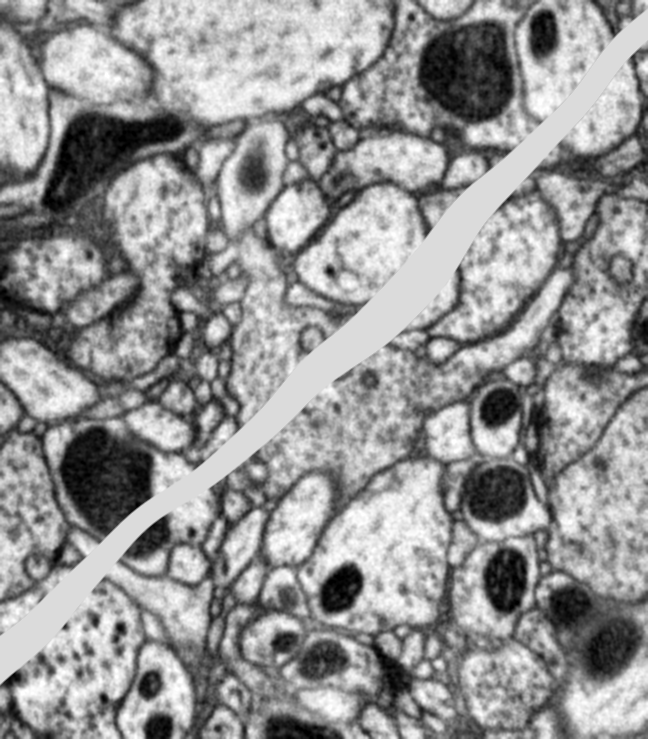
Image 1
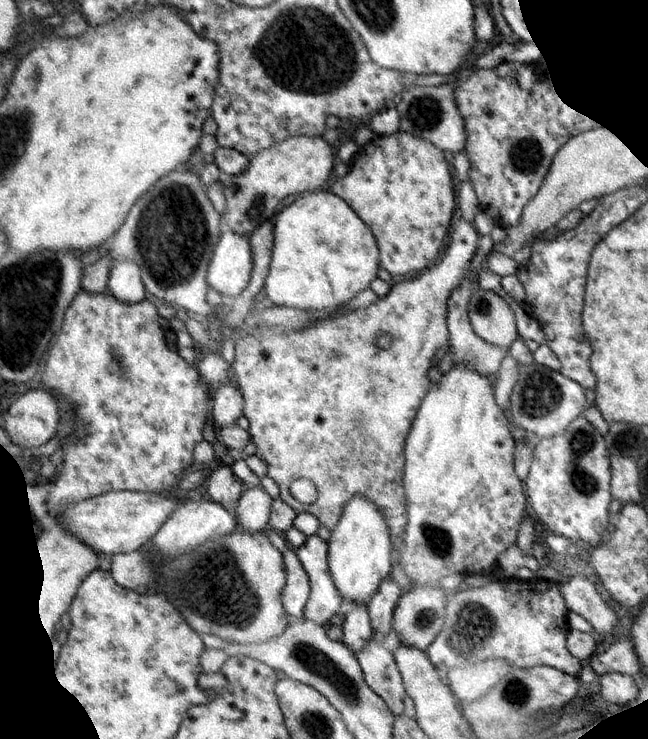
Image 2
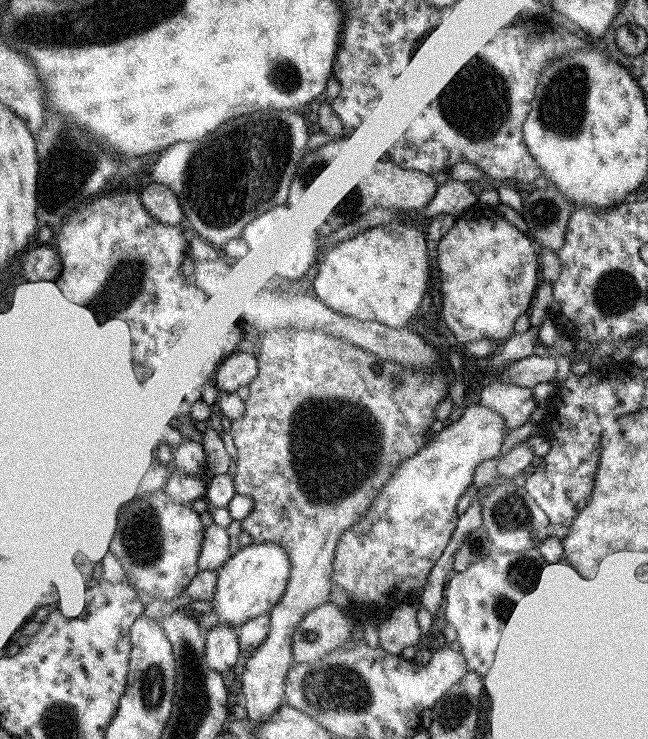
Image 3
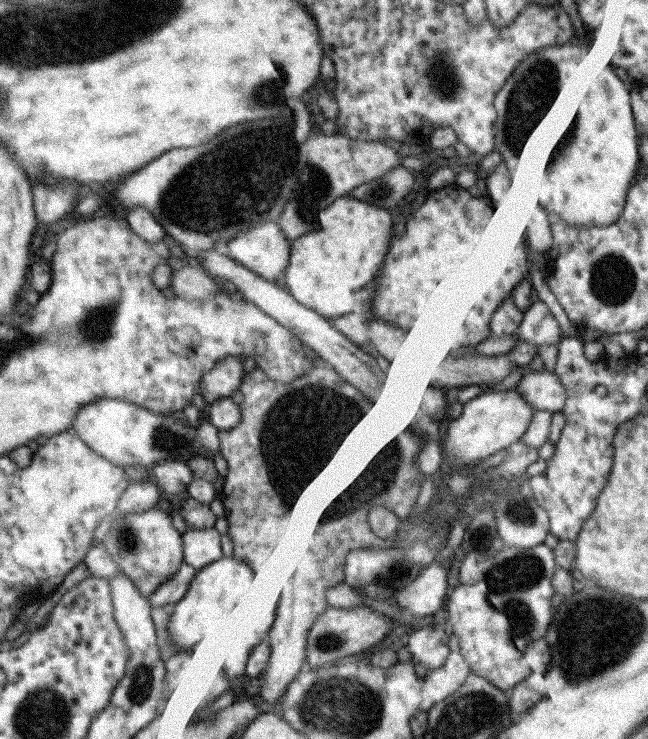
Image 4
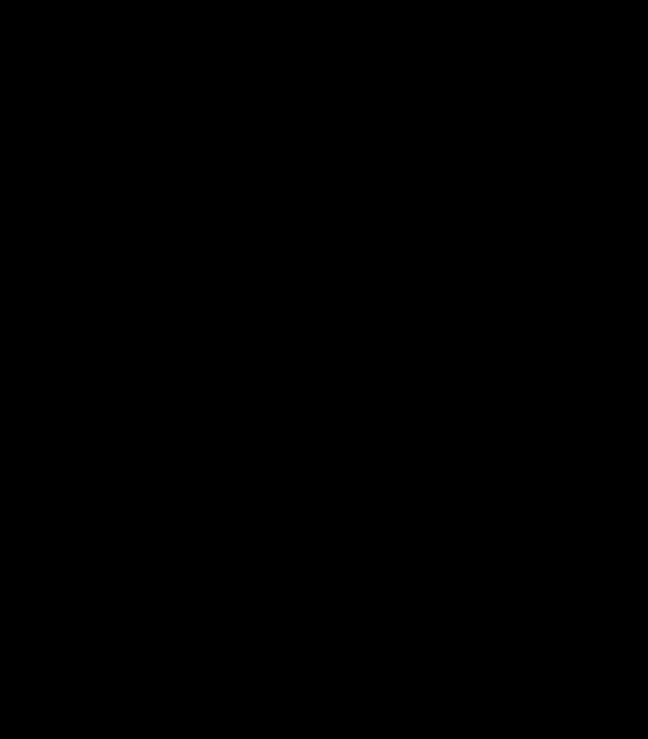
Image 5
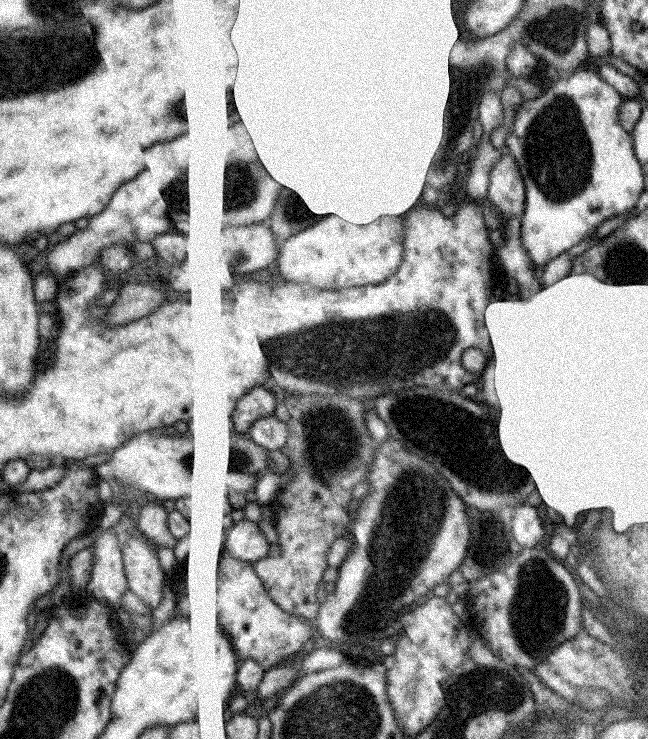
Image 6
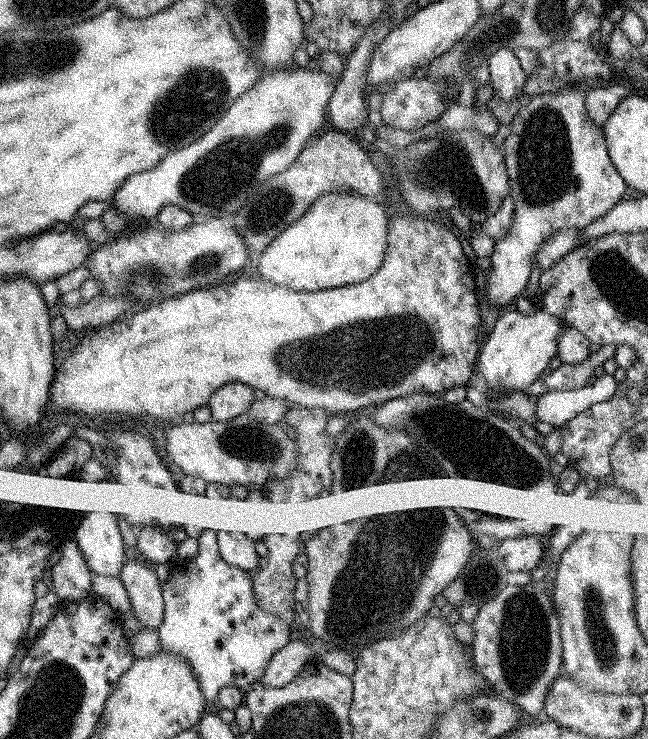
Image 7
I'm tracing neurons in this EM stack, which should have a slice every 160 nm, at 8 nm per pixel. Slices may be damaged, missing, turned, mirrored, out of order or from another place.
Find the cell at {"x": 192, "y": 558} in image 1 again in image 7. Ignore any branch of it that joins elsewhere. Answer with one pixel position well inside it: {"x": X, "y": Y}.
{"x": 237, "y": 550}

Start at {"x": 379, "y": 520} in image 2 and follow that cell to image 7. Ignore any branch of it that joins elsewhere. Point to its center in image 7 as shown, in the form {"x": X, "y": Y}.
{"x": 161, "y": 697}

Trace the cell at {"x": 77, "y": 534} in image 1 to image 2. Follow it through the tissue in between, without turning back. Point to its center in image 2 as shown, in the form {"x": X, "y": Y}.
{"x": 304, "y": 651}

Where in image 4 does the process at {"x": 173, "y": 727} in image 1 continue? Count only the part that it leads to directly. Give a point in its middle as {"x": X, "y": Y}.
{"x": 133, "y": 705}

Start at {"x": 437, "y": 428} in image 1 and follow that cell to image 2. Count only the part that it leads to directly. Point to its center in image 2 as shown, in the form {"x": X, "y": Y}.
{"x": 469, "y": 349}

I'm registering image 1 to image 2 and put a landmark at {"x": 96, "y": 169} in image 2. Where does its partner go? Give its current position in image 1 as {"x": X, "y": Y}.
{"x": 216, "y": 75}

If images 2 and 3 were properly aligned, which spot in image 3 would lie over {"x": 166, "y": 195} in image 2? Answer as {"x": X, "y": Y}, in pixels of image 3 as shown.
{"x": 261, "y": 131}

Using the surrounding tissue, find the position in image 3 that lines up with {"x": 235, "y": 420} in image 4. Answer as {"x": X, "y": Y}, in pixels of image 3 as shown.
{"x": 254, "y": 427}

